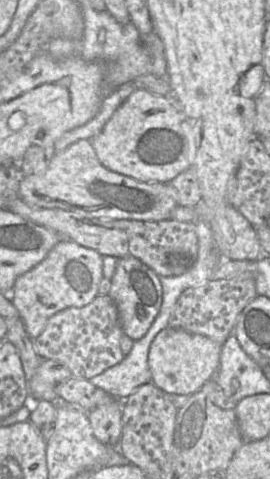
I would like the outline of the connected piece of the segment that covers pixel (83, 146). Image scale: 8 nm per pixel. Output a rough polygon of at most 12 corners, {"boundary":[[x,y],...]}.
{"boundary":[[88,139],[23,176],[32,206],[99,219],[167,220],[170,183],[100,163]]}

